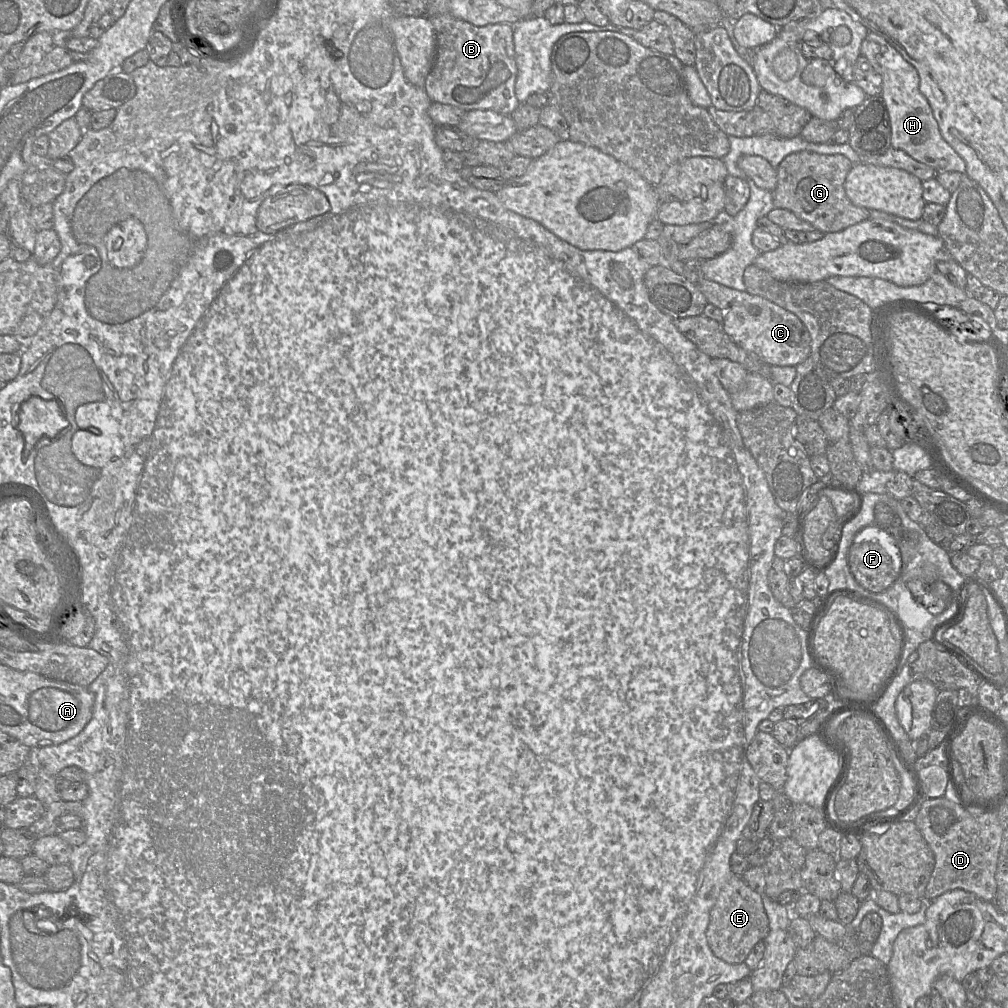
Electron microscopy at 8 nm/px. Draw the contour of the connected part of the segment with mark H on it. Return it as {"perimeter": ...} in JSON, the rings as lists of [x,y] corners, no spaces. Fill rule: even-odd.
{"perimeter":[[[869,31],[861,43],[861,55],[866,57],[872,67],[882,77],[881,95],[886,103],[892,129],[891,146],[905,151],[913,159],[932,167],[936,174],[946,171],[965,173],[964,159],[942,137],[938,123],[933,115],[931,106],[919,89],[919,75],[914,66],[907,62],[888,41],[875,32]]]}

